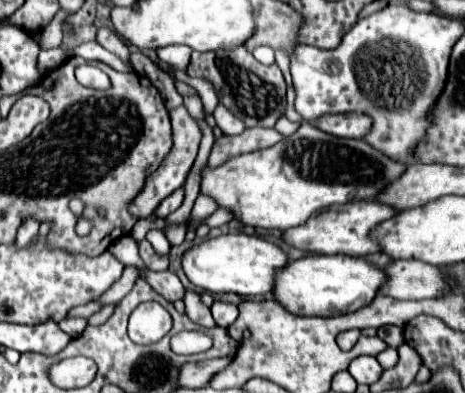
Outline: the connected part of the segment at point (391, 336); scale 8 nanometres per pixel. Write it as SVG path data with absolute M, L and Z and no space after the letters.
M384 326L384 328L380 328L378 338L382 338L390 348L398 348L400 344L404 344L404 336L402 336L400 326Z

